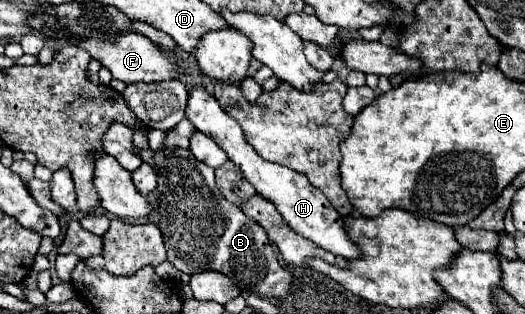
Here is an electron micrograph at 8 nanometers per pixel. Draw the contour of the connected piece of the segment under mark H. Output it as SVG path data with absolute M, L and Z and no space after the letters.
M195 86L189 90L189 102L185 108L185 116L193 122L193 126L199 132L211 136L219 144L219 148L225 150L227 158L243 172L243 176L255 188L255 192L277 208L277 212L283 216L283 220L287 222L289 228L293 228L297 234L309 238L317 246L321 246L337 256L343 256L347 260L359 256L359 250L345 234L343 218L337 214L333 204L329 204L329 200L325 200L325 196L321 196L321 190L313 188L309 184L309 180L305 176L301 176L299 172L293 172L285 166L261 160L261 156L257 156L257 152L253 152L253 148L243 138L241 126L217 104L217 100L213 100L213 96L207 90L203 90L201 86Z

